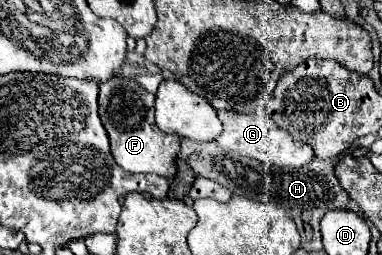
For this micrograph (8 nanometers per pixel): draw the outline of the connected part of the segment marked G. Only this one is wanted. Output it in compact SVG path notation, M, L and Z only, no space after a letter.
M217 111L217 115L223 123L223 133L217 137L217 143L221 143L221 147L229 151L237 151L245 157L253 157L267 165L279 165L279 167L301 167L315 157L315 151L309 145L295 141L285 129L277 127L265 113Z

